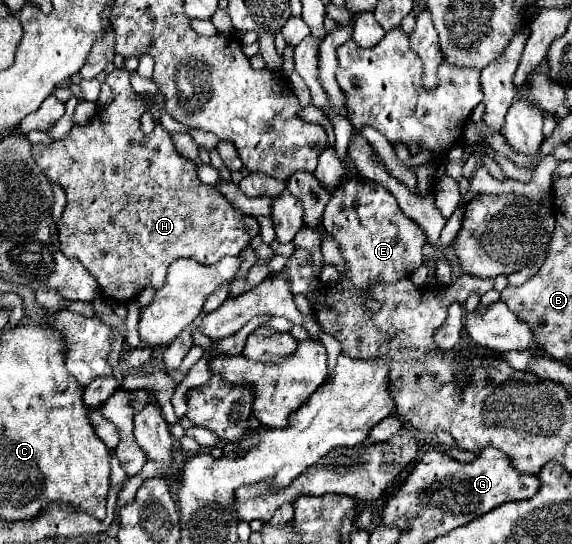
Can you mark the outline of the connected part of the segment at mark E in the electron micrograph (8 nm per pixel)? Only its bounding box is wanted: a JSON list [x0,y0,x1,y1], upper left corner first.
[322,181,424,289]

